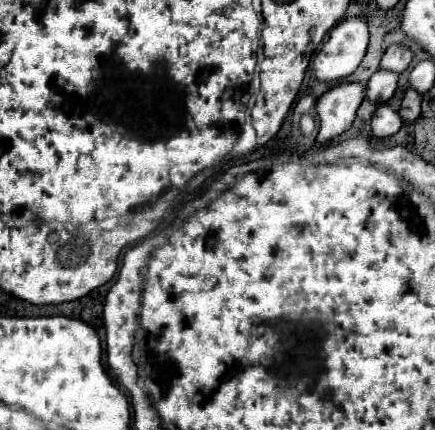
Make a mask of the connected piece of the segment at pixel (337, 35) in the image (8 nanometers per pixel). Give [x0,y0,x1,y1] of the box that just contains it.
[314,17,368,81]

